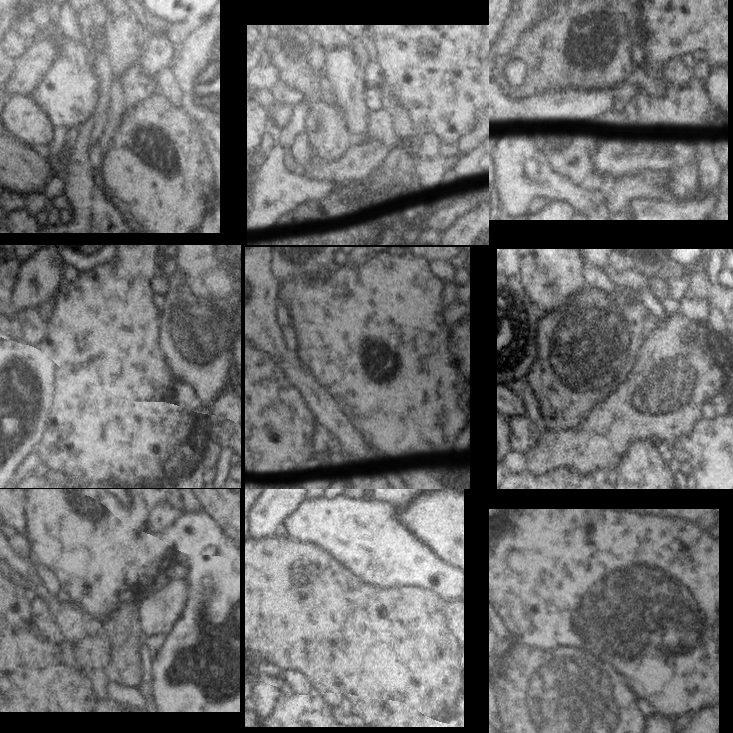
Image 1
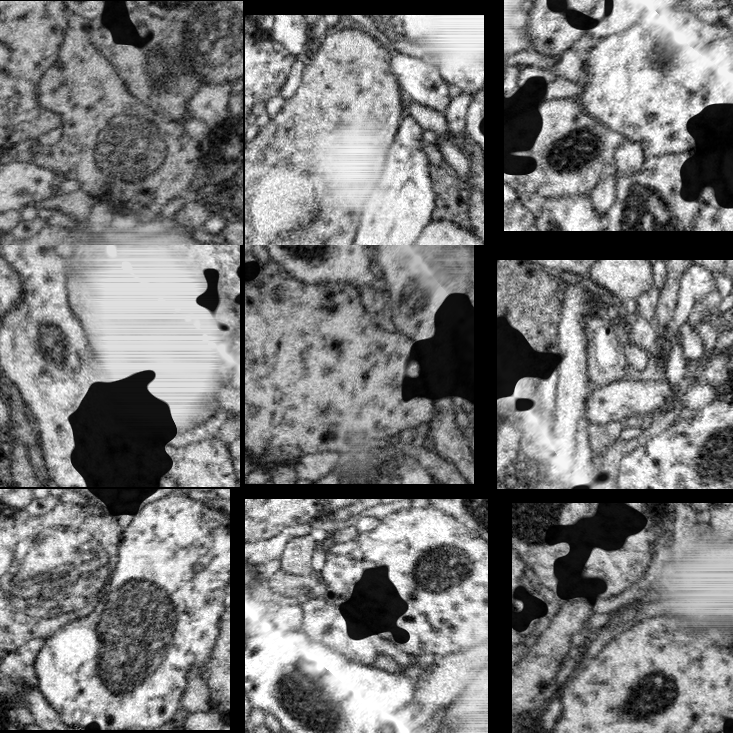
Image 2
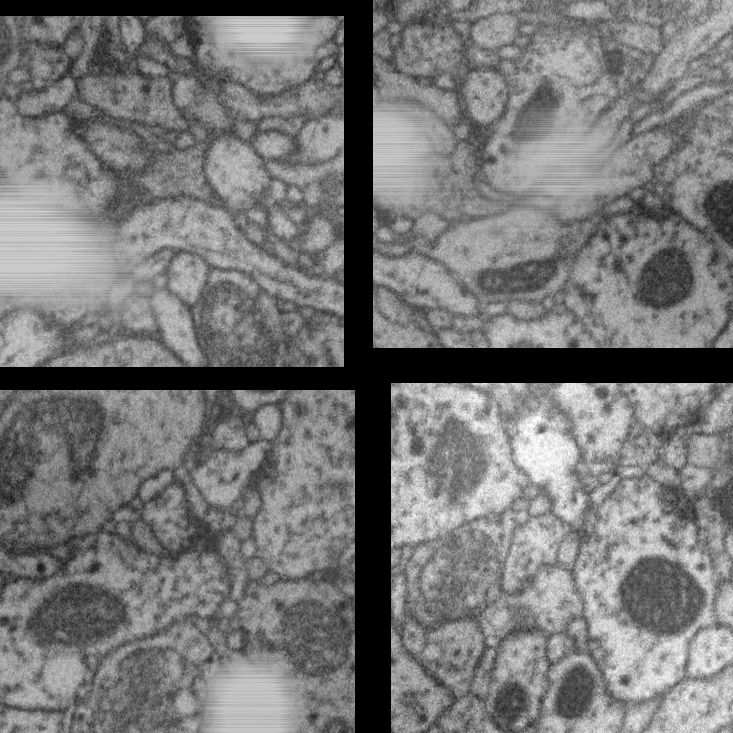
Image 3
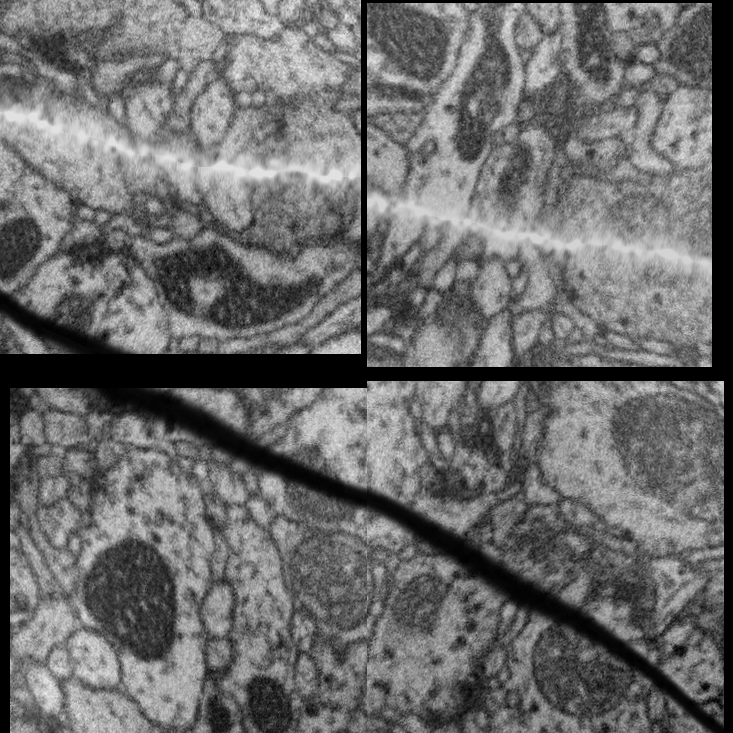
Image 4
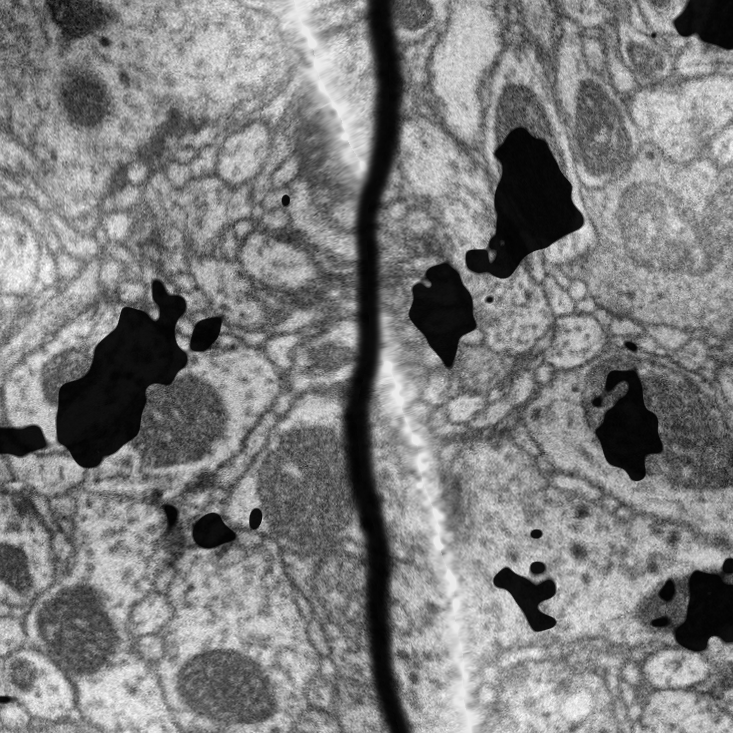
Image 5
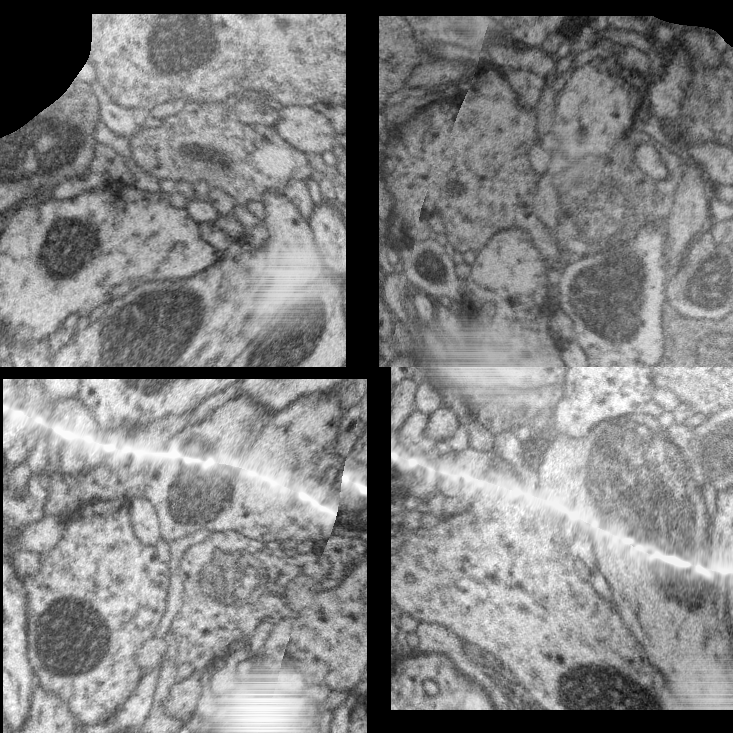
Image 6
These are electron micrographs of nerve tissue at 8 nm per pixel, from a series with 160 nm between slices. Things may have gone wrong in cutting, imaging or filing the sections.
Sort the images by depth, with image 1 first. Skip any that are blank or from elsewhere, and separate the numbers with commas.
1, 2, 3, 4, 5, 6

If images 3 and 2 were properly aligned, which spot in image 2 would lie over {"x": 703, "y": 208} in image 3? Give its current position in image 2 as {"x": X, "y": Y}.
{"x": 524, "y": 541}

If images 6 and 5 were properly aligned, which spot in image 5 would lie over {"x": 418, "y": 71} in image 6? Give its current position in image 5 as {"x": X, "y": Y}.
{"x": 287, "y": 43}

